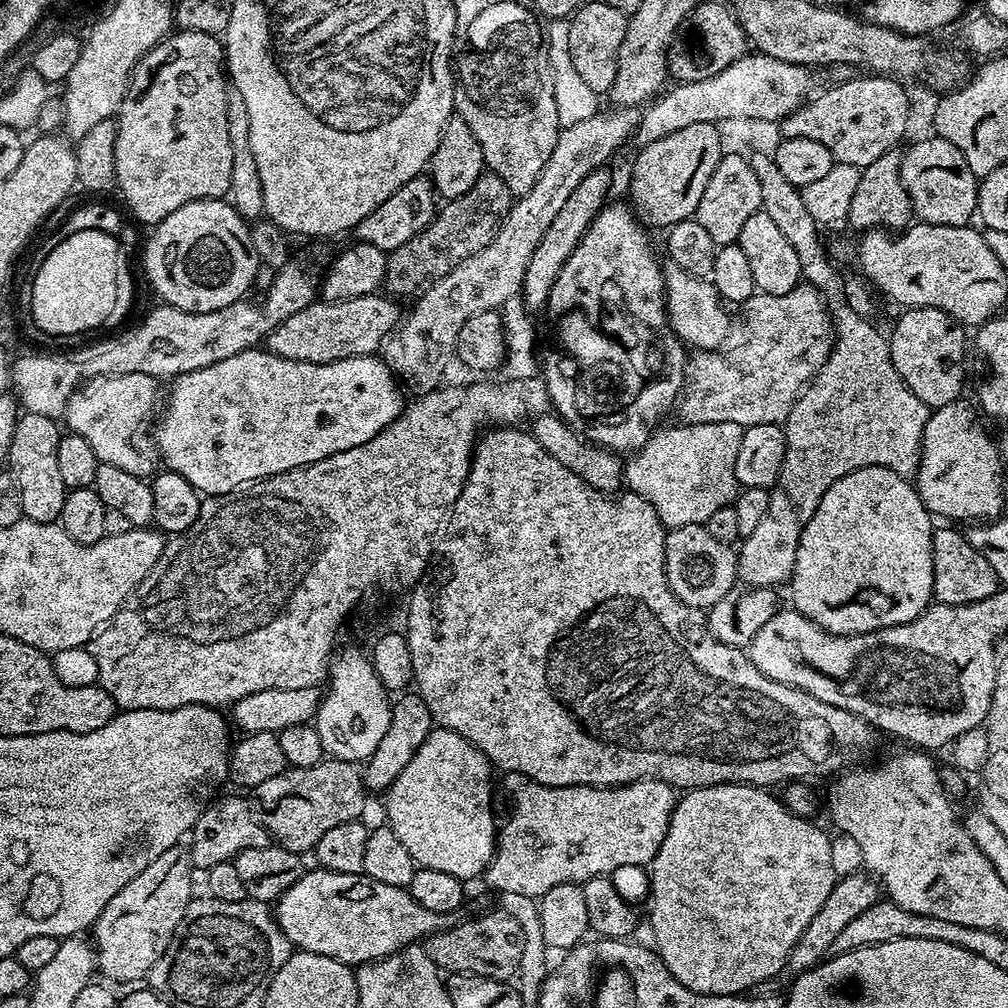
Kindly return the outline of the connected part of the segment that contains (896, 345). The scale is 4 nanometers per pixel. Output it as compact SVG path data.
M909 308L896 320L892 332L888 336L890 358L894 362L894 370L906 382L906 386L930 410L935 410L947 403L954 402L964 392L964 332L965 325L959 324L950 314L937 308Z

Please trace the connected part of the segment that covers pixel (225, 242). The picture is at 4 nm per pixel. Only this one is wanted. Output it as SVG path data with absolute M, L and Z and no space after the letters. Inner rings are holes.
M227 199L195 200L167 216L151 229L152 237L144 248L144 272L152 288L163 303L172 304L187 312L222 310L236 300L249 295L248 287L256 280L256 271L262 265L251 242L251 230L246 220L239 215Z

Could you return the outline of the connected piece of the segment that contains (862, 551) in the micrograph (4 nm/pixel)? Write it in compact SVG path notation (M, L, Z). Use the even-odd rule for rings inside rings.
M866 466L854 469L846 478L838 478L822 494L814 518L806 522L800 535L798 558L790 581L791 607L834 636L866 634L914 622L934 600L932 521L934 516L915 487L894 470Z

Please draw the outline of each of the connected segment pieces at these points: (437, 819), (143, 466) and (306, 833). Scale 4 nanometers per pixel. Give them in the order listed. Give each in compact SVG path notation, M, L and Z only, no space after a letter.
M433 727L426 742L418 746L418 754L410 758L406 770L398 774L386 793L387 827L398 834L398 842L402 842L406 850L410 850L410 858L419 867L442 870L465 882L471 882L475 876L483 877L487 873L498 839L498 820L492 817L492 784L488 781L492 775L494 769L488 759L469 740L462 738L462 734Z
M150 374L96 376L72 395L62 417L63 423L69 433L86 440L100 463L118 466L118 470L126 470L135 476L151 477L158 464L151 451L140 452L136 445L136 431L143 426L144 420L153 419L152 411L156 403L157 408L161 403L162 388L160 392L156 384L159 384L157 377Z
M325 758L309 768L289 766L282 774L251 789L250 807L275 843L291 852L308 854L322 834L342 826L342 822L363 817L364 796L366 789L359 763Z

